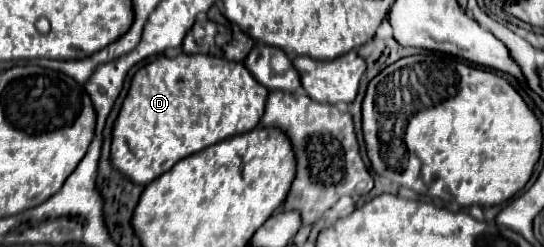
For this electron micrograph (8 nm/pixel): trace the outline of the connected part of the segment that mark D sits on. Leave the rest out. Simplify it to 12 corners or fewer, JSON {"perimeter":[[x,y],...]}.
{"perimeter":[[159,55],[133,75],[111,163],[149,185],[255,129],[241,61]]}

